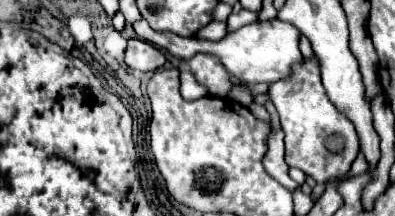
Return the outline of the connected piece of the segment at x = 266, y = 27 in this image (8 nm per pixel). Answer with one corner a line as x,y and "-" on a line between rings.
140,19
140,23
134,23
134,31
138,33
138,37
142,41
154,43
154,47
164,49
168,53
172,53
178,59
190,59
196,53
214,53
220,57
222,65
226,67
228,73
232,73
236,79
240,79
242,83
254,85
254,83
274,83
280,79
286,79
288,75
292,75
292,67
296,63
302,63
302,53
298,49
298,39
300,39
300,31
296,31
296,27
292,27
290,23
284,23
280,19
272,19
272,21
264,21
264,23
250,23
230,35
226,35
220,41
204,41
204,39
194,39
194,37
180,37
180,35
172,35
166,31
152,31
152,27
148,27
146,19

